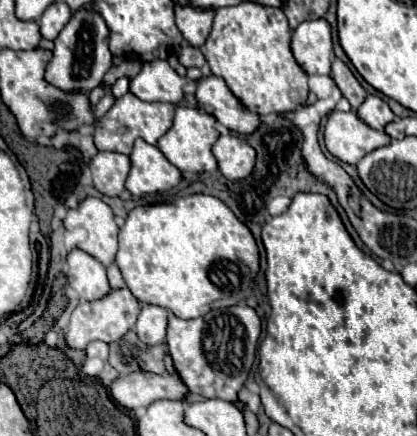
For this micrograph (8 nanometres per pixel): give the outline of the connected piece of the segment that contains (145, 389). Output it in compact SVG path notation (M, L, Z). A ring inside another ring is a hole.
M142 371L130 373L114 381L110 385L110 393L126 409L148 407L158 399L184 401L190 395L188 387L182 383L178 373L154 375L154 373L142 373Z

